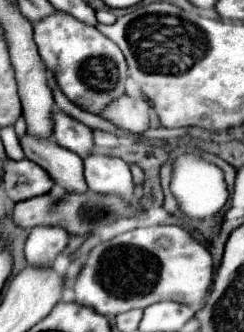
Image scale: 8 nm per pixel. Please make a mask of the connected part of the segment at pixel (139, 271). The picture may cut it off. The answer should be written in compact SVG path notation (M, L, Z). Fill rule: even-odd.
M138 227L106 243L96 245L76 279L76 303L92 307L100 315L120 315L130 309L146 309L158 301L192 305L210 291L214 273L212 253L184 227Z

